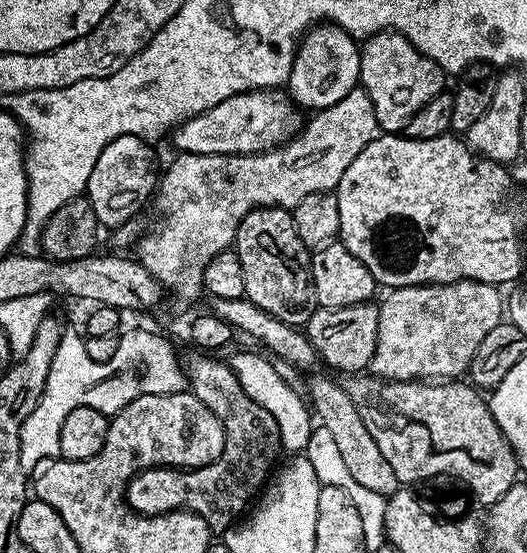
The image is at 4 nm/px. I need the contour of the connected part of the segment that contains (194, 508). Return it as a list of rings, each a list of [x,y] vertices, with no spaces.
[[[197,349],[190,352],[183,359],[187,387],[195,398],[211,409],[211,413],[215,413],[215,417],[219,417],[225,430],[223,453],[206,467],[146,467],[133,476],[125,490],[125,497],[129,500],[130,509],[138,515],[190,511],[207,521],[210,532],[224,533],[250,510],[251,504],[266,486],[271,472],[278,466],[277,454],[283,451],[281,434],[275,417],[267,413],[259,401],[251,401],[251,397],[243,393],[239,377],[235,377],[224,358],[217,359],[221,357]]]

